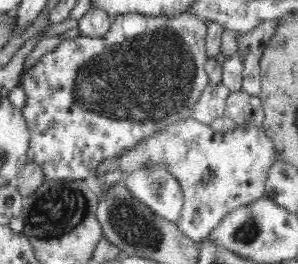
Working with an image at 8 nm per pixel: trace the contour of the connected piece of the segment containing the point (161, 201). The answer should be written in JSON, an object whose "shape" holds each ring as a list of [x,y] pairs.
{"shape":[[[152,162],[133,168],[126,176],[125,189],[157,218],[179,224],[183,216],[184,191],[179,179],[169,172],[167,162]]]}

